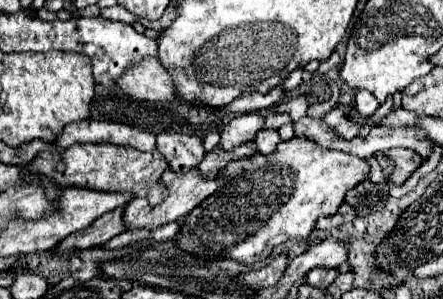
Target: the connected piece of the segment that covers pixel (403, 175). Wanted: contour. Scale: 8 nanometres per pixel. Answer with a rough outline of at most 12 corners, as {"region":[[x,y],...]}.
{"region":[[394,148],[386,156],[396,162],[390,182],[402,186],[424,162],[418,152]]}

